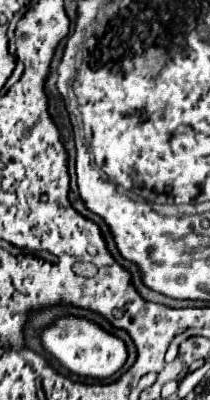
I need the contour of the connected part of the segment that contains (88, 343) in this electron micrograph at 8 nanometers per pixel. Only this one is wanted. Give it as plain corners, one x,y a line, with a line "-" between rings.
74,316
60,318
50,328
44,328
40,338
42,338
44,348
54,358
58,358
62,366
66,366
70,372
74,372
78,376
104,380
104,378
112,376
112,374
116,374
126,362
126,346
124,346
124,342
118,340
116,336
104,332
94,322
84,320
84,318
74,318

